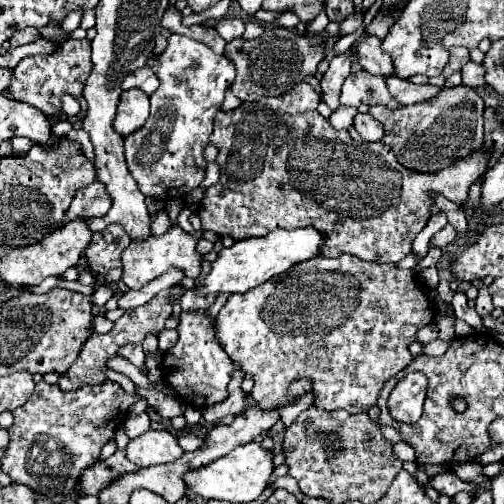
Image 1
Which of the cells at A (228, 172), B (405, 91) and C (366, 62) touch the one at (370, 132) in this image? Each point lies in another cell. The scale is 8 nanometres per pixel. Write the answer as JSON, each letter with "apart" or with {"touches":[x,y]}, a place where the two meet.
{"A":{"touches":[373,141]},"B":"apart","C":"apart"}

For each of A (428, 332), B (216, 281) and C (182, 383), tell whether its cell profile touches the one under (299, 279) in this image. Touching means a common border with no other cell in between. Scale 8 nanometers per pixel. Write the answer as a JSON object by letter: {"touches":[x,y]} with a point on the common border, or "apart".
{"A":{"touches":[418,330]},"B":{"touches":[275,275]},"C":{"touches":[220,342]}}

